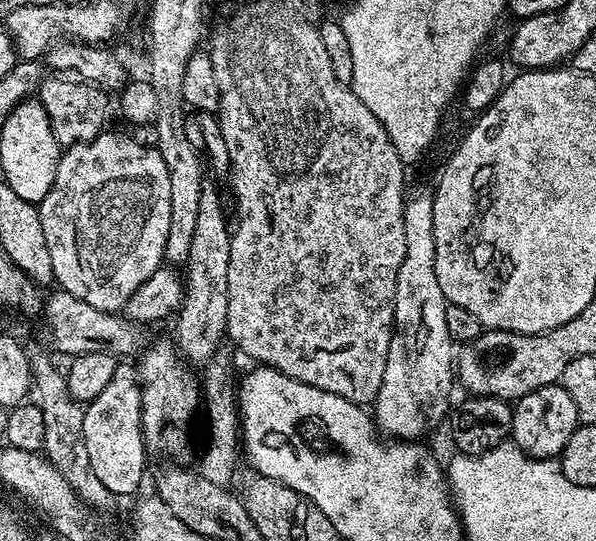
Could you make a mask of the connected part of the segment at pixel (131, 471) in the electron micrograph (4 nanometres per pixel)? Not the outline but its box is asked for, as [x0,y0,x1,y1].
[84,362,148,498]

